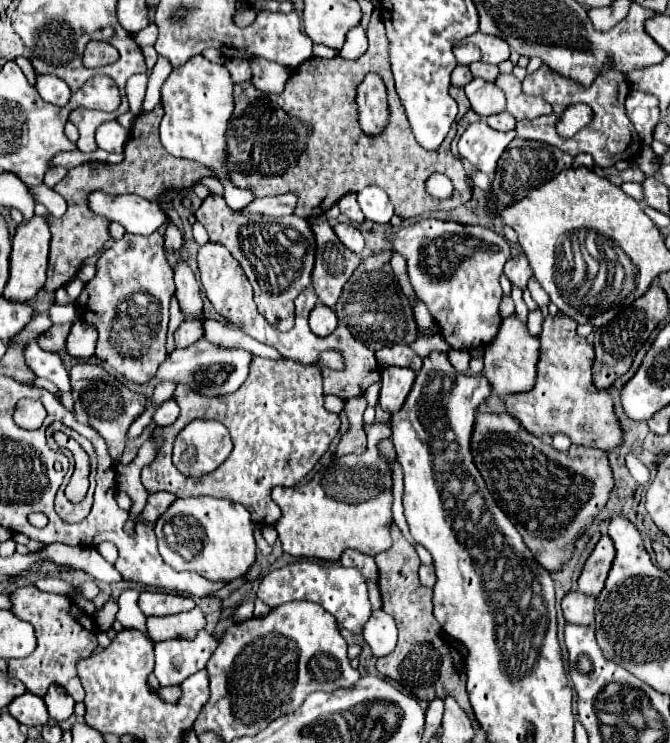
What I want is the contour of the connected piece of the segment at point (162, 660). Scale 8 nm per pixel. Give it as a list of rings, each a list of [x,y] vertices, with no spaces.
[[[200,630],[192,640],[164,640],[154,644],[156,668],[154,674],[160,686],[180,686],[188,676],[206,668],[210,654],[218,642],[206,630]]]

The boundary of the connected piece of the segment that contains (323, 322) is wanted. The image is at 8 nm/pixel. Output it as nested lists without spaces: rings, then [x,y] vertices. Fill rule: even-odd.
[[[320,302],[310,312],[310,328],[316,336],[328,336],[336,328],[336,324],[338,320],[336,320],[334,310],[328,306],[322,306]]]

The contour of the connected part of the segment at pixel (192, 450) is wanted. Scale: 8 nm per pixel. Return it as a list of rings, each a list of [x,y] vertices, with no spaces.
[[[194,420],[176,438],[172,451],[174,466],[195,477],[218,468],[230,454],[232,440],[218,420]]]

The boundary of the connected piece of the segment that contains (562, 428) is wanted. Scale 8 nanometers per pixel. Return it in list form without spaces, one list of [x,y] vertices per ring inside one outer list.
[[[546,316],[540,332],[540,360],[536,366],[534,388],[522,394],[508,394],[504,398],[506,410],[534,436],[554,436],[556,432],[566,434],[572,444],[598,448],[610,452],[624,442],[624,434],[614,414],[612,396],[608,390],[598,390],[592,380],[592,356],[594,348],[586,338],[578,336],[574,318]]]

